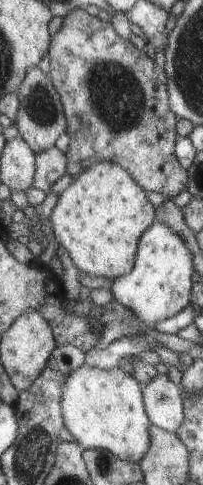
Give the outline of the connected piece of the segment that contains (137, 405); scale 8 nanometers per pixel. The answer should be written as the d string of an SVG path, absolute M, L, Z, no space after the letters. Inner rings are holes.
M82 364L66 375L60 391L64 427L83 449L105 450L114 457L139 464L150 450L150 421L142 384L119 367L98 369Z

